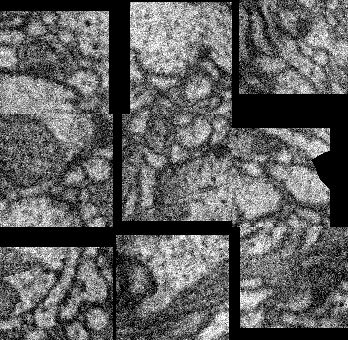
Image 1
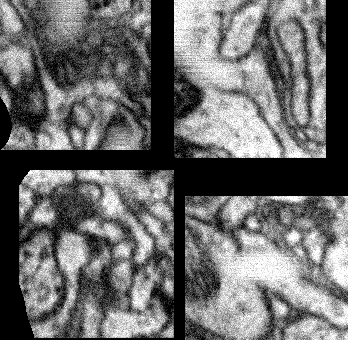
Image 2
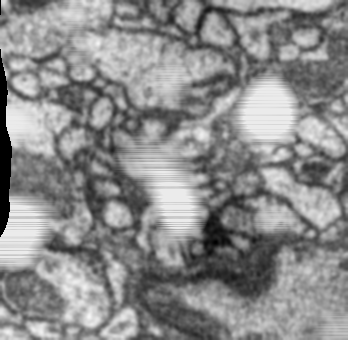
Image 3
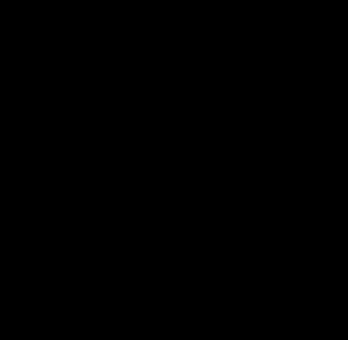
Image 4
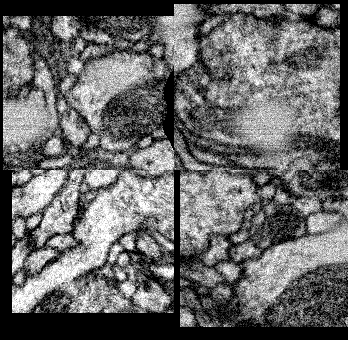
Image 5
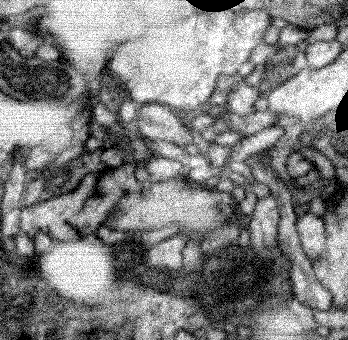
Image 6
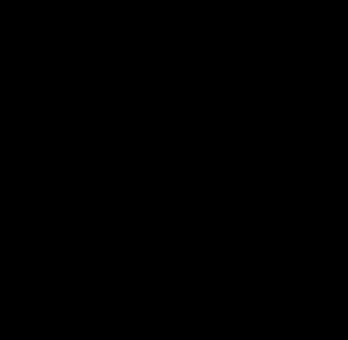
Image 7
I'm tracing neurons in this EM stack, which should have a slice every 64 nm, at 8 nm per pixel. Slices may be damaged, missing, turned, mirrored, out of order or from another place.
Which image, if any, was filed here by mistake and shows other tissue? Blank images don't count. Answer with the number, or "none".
2

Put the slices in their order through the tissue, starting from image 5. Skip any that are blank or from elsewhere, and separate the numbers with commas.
5, 1, 6, 3

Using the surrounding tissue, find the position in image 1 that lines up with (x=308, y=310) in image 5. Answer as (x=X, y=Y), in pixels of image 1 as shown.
(x=29, y=160)

